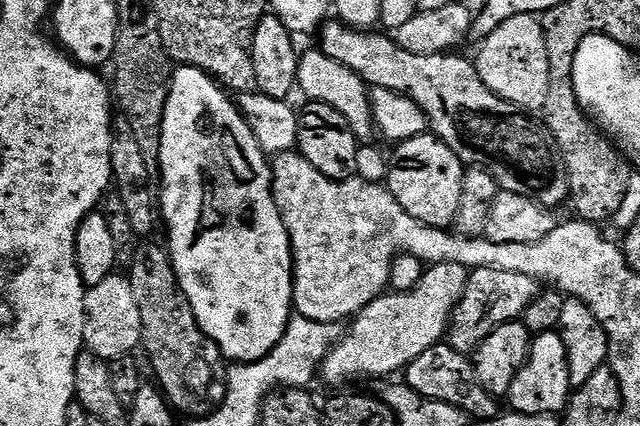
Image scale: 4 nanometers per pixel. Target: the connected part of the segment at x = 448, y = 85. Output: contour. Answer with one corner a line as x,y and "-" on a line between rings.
342,21
331,22
318,28
318,50
345,65
345,69
353,69
368,88
380,87
408,95
423,112
433,134
453,149
460,164
484,167
502,190
538,199
548,209
554,208
554,203
568,202
566,186
551,187
557,147
550,130
530,114
498,99
481,81
470,58
462,59
459,53
409,53
398,47
390,34
371,35
375,33
348,27

